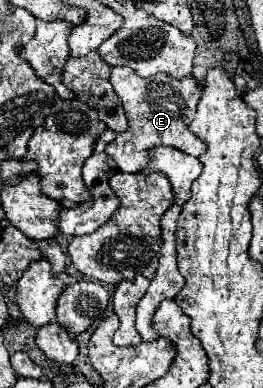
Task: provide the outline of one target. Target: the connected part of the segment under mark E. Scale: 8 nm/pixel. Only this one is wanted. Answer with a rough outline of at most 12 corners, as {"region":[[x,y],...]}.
{"region":[[114,67],[128,131],[106,153],[120,171],[170,145],[194,157],[206,143],[188,127],[200,99],[194,79],[142,79]]}

